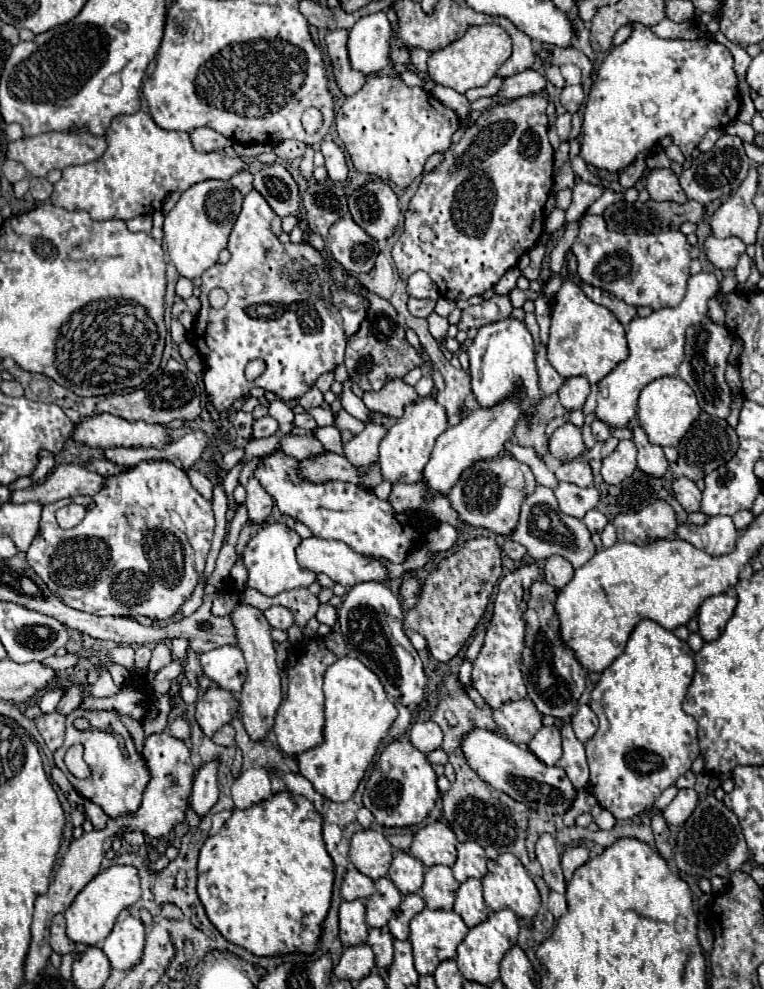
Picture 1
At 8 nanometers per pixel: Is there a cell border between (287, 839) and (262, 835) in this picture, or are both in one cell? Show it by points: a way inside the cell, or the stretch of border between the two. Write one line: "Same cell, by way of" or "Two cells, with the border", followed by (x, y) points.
Same cell, by way of (272, 834)

